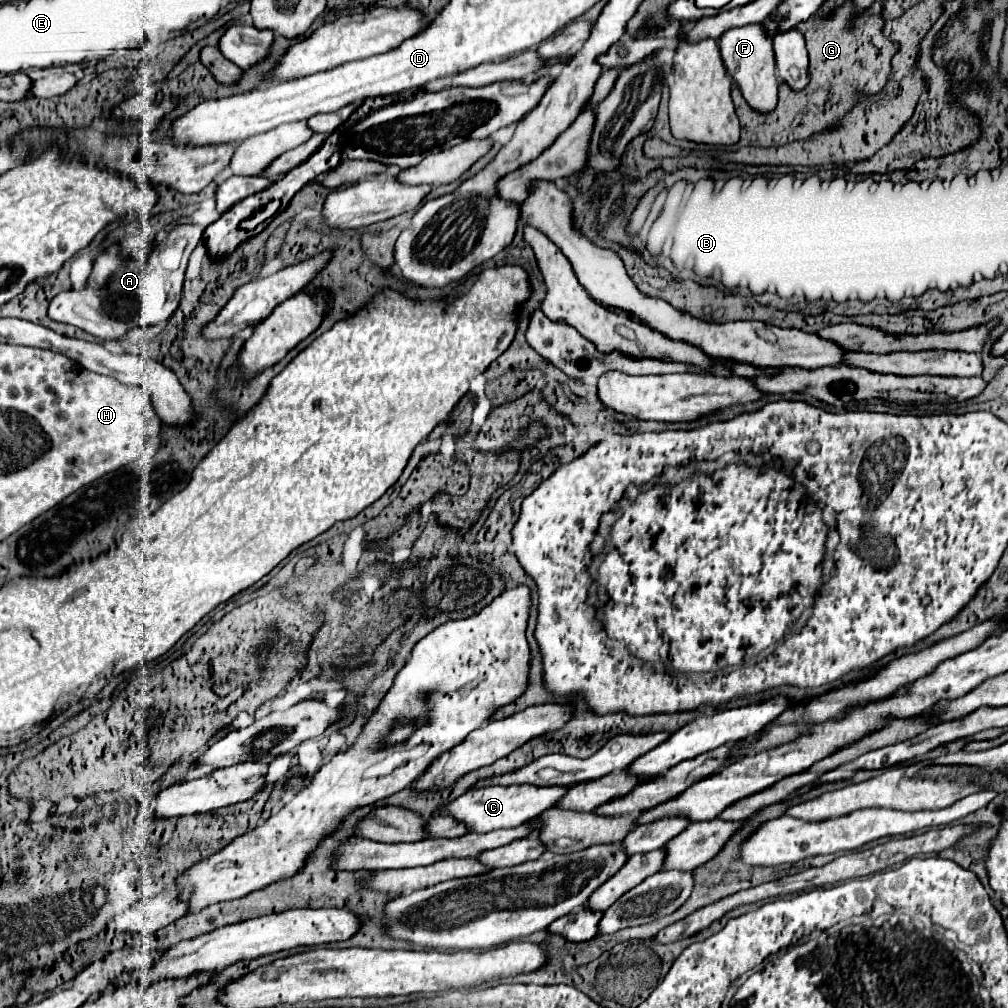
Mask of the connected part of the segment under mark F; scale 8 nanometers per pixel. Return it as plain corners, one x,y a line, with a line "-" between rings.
751,24
741,28
731,28
721,36
721,58
725,62
725,68
731,72
733,80
739,84
743,98
749,102
751,108
757,108
759,112
769,112
777,104
777,74
775,74
775,54
773,54
773,42
767,34
763,24

